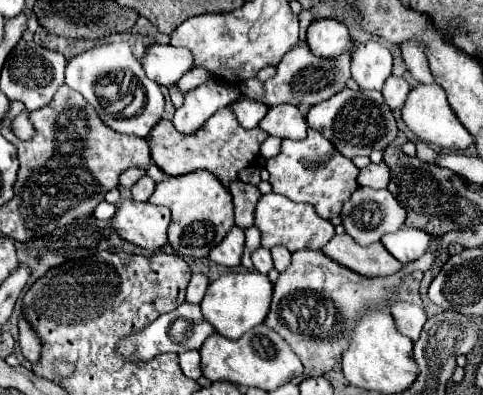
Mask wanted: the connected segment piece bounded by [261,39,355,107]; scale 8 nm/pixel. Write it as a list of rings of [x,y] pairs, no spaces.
[[[351,39],[347,49],[333,59],[317,57],[309,51],[307,43],[299,43],[297,49],[291,49],[281,63],[277,65],[277,75],[265,81],[265,97],[261,99],[265,105],[281,105],[281,103],[291,103],[291,105],[317,105],[321,101],[327,101],[335,93],[339,93],[345,83],[351,79],[351,55],[355,51],[355,41]]]

